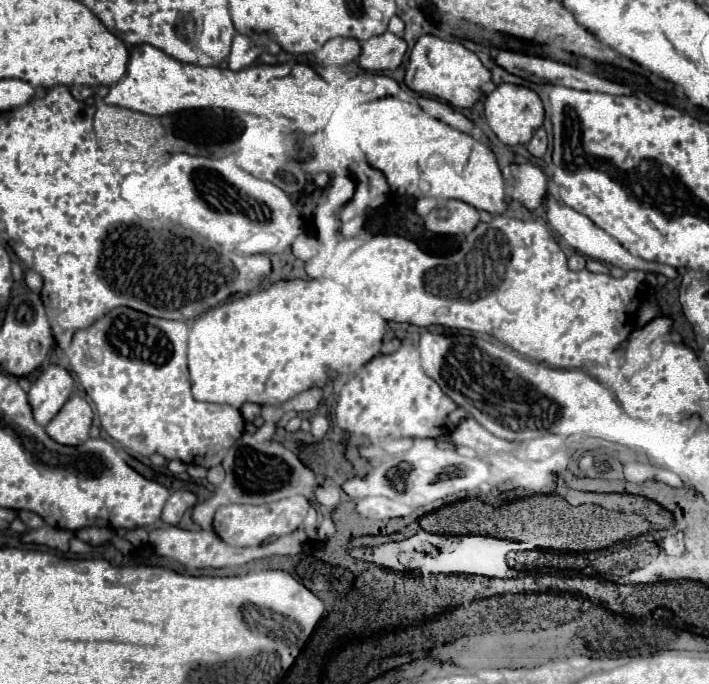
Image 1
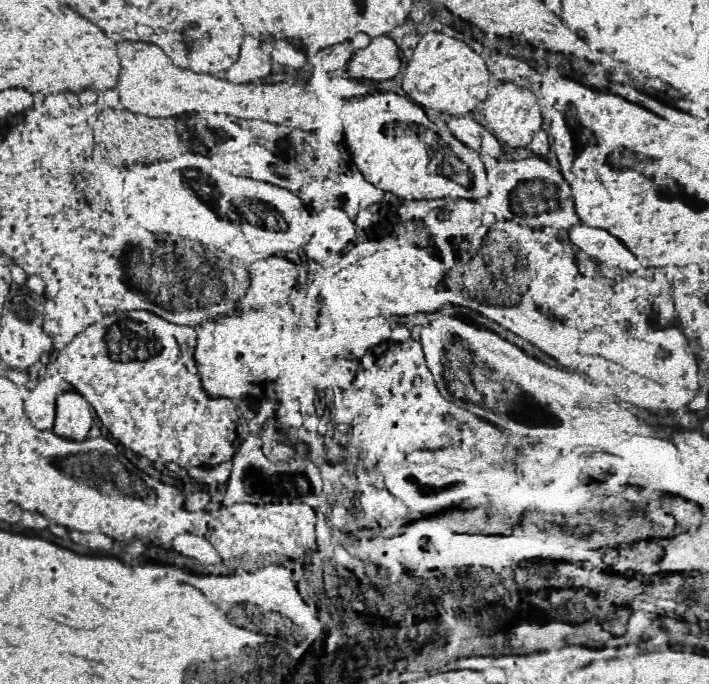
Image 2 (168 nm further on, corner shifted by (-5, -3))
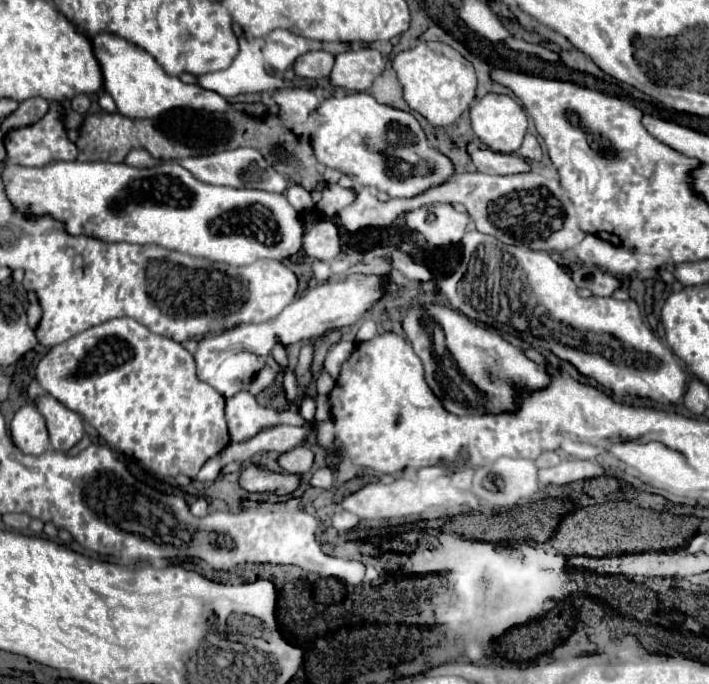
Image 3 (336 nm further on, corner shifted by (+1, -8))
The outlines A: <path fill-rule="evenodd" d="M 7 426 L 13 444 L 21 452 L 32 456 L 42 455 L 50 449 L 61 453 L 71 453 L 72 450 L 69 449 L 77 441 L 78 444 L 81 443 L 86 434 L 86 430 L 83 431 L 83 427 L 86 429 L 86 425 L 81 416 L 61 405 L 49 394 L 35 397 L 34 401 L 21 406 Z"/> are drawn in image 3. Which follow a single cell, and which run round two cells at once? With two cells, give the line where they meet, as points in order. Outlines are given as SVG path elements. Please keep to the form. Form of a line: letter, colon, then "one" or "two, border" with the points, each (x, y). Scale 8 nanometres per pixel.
A: two, border (33, 402), (45, 421), (45, 428), (51, 448)

